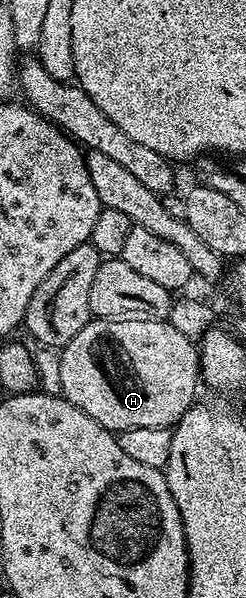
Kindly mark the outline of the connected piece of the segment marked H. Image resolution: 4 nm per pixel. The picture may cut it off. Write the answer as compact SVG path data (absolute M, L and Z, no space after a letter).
M94 318L61 349L60 386L65 400L84 410L88 418L96 418L109 432L117 434L144 426L173 429L179 418L196 403L194 395L200 389L200 348L165 320Z

